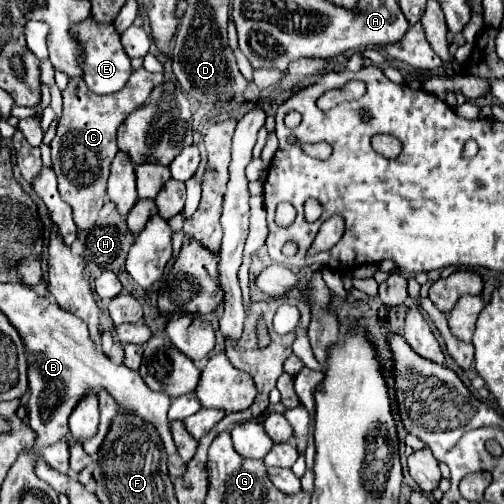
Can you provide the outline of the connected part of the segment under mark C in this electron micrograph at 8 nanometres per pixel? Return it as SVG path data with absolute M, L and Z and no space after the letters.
M144 68L134 70L128 84L116 92L98 96L90 92L82 78L70 78L64 96L64 114L58 122L56 136L50 144L54 172L58 176L58 192L62 200L72 206L74 222L78 230L90 230L98 218L100 208L106 200L106 180L110 174L110 164L118 152L116 130L128 118L130 112L144 106L152 88L164 82L162 74L150 74Z

